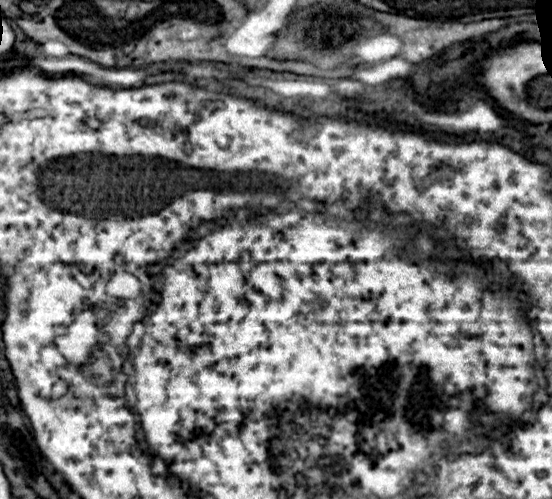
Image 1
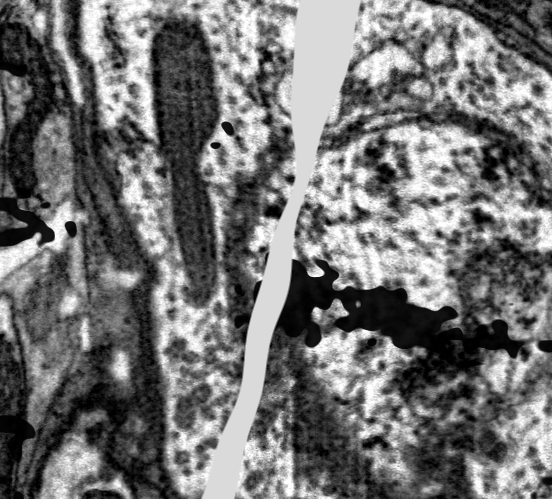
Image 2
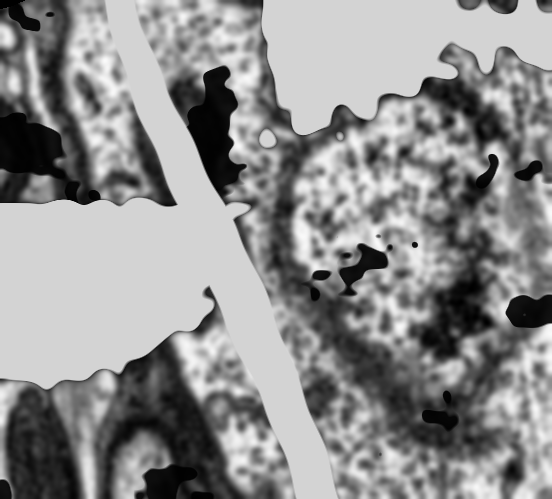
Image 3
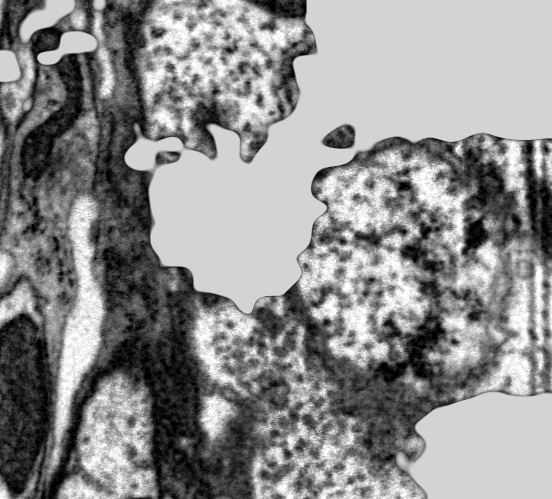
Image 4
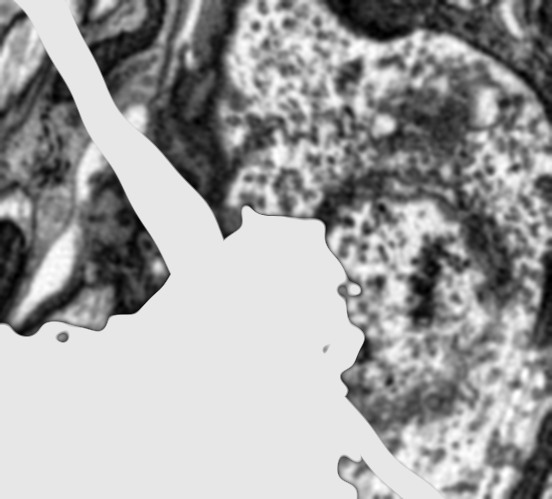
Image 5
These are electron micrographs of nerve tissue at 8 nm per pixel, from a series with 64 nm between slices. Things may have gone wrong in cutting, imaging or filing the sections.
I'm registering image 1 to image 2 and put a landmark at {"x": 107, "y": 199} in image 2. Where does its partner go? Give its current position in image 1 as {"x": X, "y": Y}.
{"x": 225, "y": 94}

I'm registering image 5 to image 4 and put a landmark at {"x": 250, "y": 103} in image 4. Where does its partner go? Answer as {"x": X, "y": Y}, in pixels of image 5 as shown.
{"x": 314, "y": 93}

